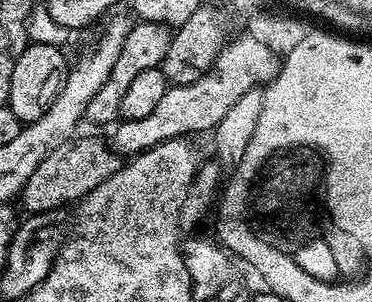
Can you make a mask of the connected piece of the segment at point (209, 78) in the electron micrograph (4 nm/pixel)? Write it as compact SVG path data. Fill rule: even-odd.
M241 33L237 39L229 38L204 76L198 77L193 84L169 86L162 101L158 101L158 106L154 108L154 113L141 119L117 122L114 127L115 150L121 156L135 157L141 151L149 151L151 147L157 147L168 139L192 137L195 131L211 132L244 93L271 83L280 71L280 64L278 55L250 34Z

